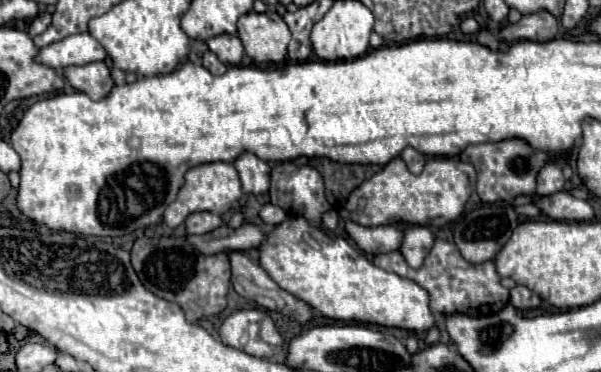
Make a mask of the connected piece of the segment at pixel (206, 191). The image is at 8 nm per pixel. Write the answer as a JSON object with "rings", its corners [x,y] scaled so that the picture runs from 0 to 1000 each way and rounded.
{"rings":[[[351,435],[351,441],[324,446],[324,452],[318,452],[308,468],[308,495],[298,511],[295,538],[278,554],[278,565],[271,575],[271,597],[281,613],[295,613],[295,608],[301,608],[308,597],[308,586],[314,575],[338,570],[338,565],[358,570],[361,581],[371,581],[371,575],[381,570],[384,548],[401,532],[401,522],[404,522],[401,484],[398,484],[398,468],[394,468],[394,457],[391,457],[388,441],[381,441],[381,435]]]}

